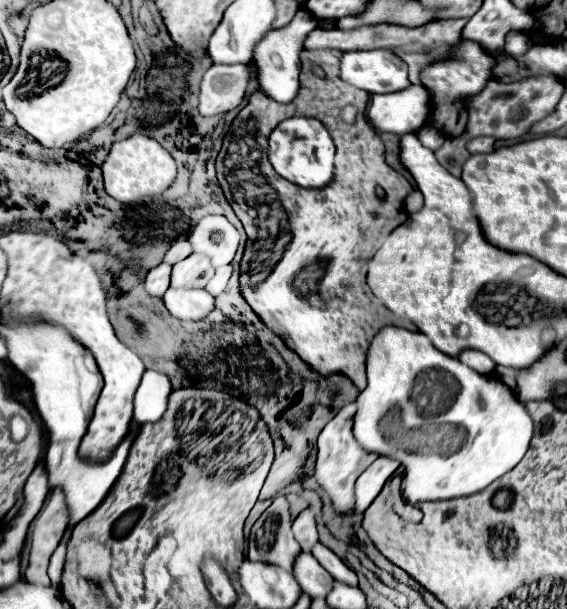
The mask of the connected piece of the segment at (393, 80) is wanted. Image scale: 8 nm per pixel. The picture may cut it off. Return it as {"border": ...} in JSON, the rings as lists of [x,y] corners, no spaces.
{"border":[[[392,50],[344,52],[340,78],[368,94],[390,94],[410,86],[408,66]]]}

